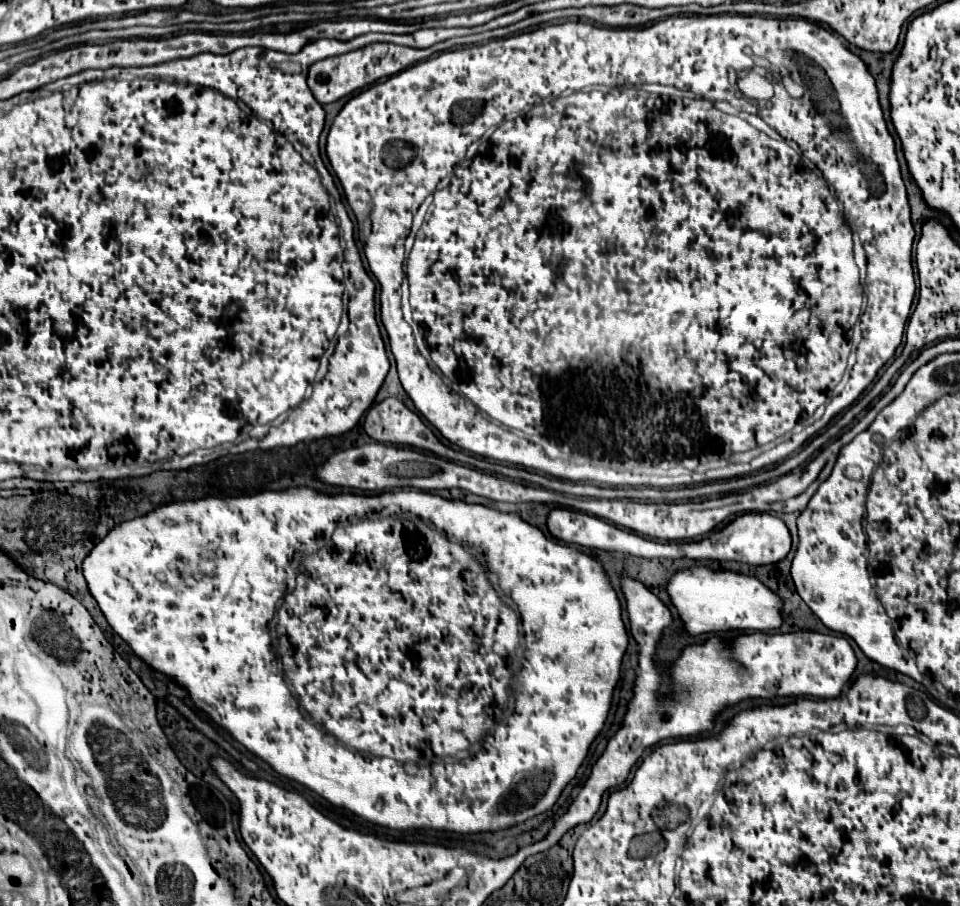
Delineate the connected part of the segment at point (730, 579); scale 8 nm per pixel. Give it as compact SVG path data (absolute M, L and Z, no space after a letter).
M694 567L676 573L668 581L668 593L672 605L684 621L690 635L710 631L770 631L782 625L780 609L782 601L758 579L730 571L710 571L706 567Z

